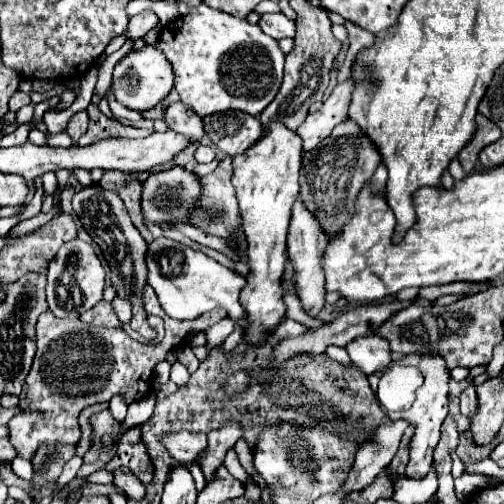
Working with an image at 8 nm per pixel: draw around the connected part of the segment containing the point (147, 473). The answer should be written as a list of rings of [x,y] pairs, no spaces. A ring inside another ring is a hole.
[[[130,427],[128,431],[122,433],[120,437],[120,447],[114,459],[106,465],[108,471],[114,471],[118,467],[128,467],[144,485],[152,483],[152,459],[148,455],[146,443],[142,441],[142,431],[140,427]]]

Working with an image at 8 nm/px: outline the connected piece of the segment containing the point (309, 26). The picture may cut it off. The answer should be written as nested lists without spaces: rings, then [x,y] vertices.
[[[308,5],[304,13],[296,15],[296,35],[294,35],[294,47],[286,55],[286,69],[284,69],[284,81],[282,87],[274,99],[274,103],[260,115],[262,125],[268,125],[268,121],[280,121],[292,131],[296,131],[302,121],[306,119],[308,107],[316,101],[322,101],[322,95],[328,87],[330,69],[334,63],[334,57],[338,55],[342,43],[332,35],[332,21],[328,17],[328,11],[316,5]]]

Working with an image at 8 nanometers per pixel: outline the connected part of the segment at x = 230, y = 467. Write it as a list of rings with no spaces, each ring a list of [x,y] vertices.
[[[233,448],[228,450],[223,461],[223,465],[236,479],[241,481],[243,484],[248,483],[248,481],[250,481],[250,476],[241,466],[238,460],[238,456]]]

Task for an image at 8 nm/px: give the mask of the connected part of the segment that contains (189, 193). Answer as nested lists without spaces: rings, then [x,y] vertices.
[[[174,165],[168,171],[152,173],[148,179],[142,181],[142,215],[148,219],[152,225],[164,225],[164,223],[174,223],[174,221],[188,221],[192,207],[196,199],[202,193],[202,183],[200,177],[194,171],[188,171],[182,165]]]

